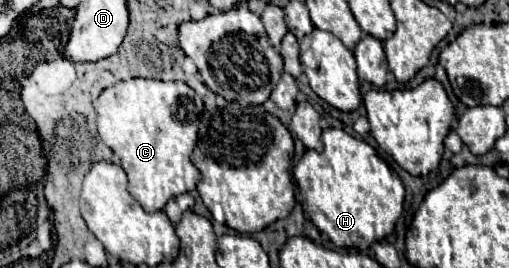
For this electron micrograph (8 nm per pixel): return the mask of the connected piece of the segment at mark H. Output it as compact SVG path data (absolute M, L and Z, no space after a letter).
M338 128L324 130L322 142L324 152L306 150L294 168L300 204L312 224L338 248L366 252L374 242L384 240L394 232L394 224L402 214L405 188L396 172L392 172L366 142L356 140Z

